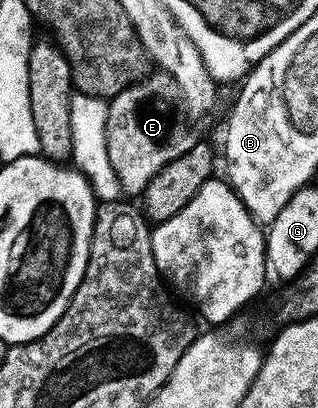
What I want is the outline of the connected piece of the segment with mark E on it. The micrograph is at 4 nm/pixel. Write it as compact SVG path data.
M158 69L108 99L108 104L105 139L111 168L115 168L115 176L119 176L119 184L126 195L144 195L155 172L183 156L194 144L194 135L189 135L189 126L185 123L187 111L183 92L166 70Z

